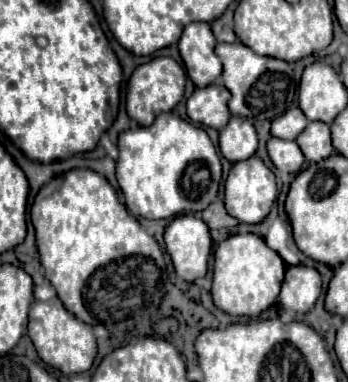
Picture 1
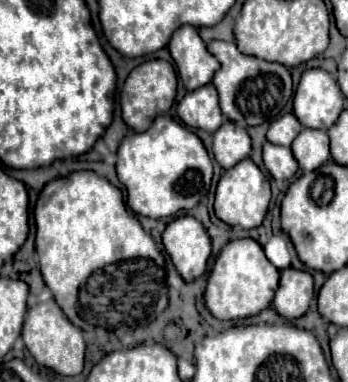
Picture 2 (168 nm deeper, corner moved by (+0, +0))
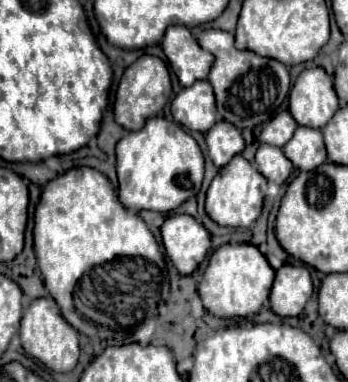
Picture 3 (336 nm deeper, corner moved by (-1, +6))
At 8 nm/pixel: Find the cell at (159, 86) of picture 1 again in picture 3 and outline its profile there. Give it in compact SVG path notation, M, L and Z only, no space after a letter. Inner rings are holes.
M141 56L125 70L119 82L115 98L115 120L125 130L141 130L147 118L163 110L163 106L169 102L169 96L171 96L171 78L167 64L157 56Z

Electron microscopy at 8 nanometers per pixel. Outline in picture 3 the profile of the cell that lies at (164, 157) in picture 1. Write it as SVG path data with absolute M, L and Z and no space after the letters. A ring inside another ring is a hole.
M153 116L137 132L127 132L117 142L119 200L129 210L171 212L193 198L203 182L205 158L195 138L177 122Z

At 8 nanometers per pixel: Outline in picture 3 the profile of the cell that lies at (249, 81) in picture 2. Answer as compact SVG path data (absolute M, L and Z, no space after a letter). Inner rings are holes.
M205 30L199 36L199 44L215 56L215 64L209 72L209 82L215 90L217 110L221 118L239 128L253 128L271 120L289 92L287 66L279 60L263 58L251 50L237 50L233 46L233 34L223 30Z

